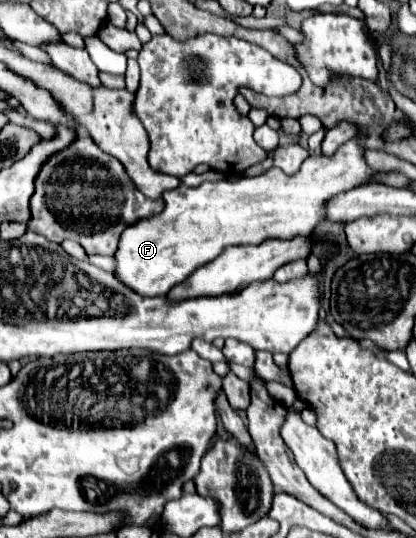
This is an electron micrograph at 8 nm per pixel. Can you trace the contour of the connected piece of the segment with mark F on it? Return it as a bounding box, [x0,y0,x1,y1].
[114,139,372,295]

